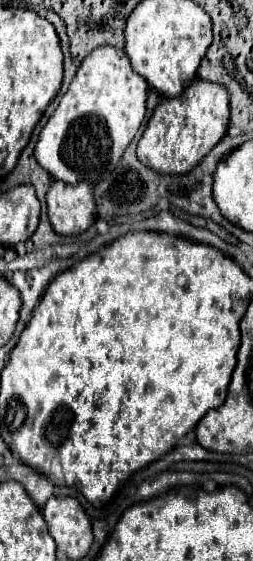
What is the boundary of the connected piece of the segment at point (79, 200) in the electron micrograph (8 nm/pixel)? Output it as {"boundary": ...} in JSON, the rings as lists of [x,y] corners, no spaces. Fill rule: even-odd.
{"boundary":[[[53,181],[51,189],[47,191],[47,215],[49,215],[51,227],[55,229],[55,233],[59,235],[83,233],[95,221],[95,197],[93,197],[91,187],[85,181],[79,181],[77,185]]]}

